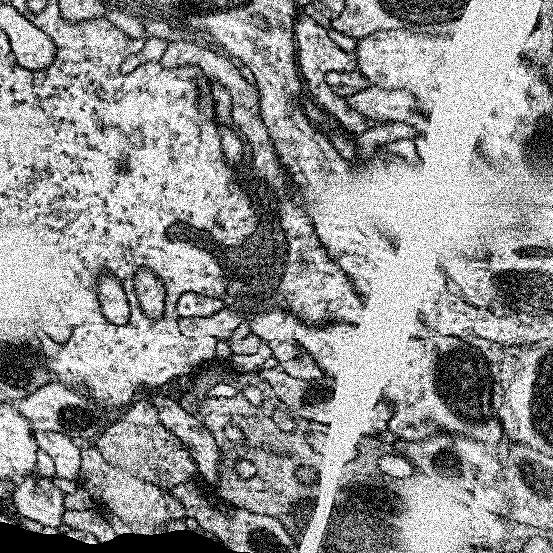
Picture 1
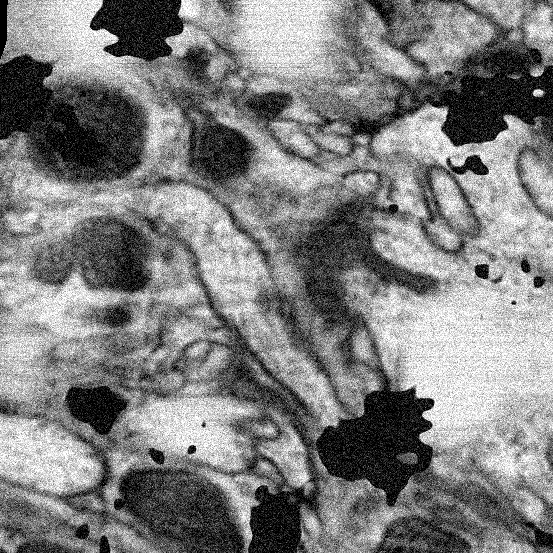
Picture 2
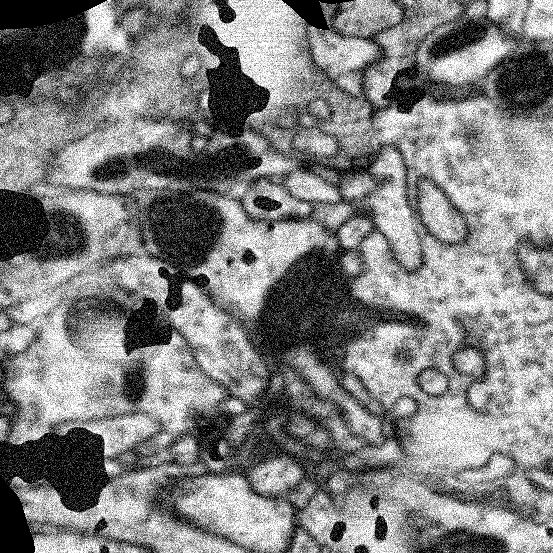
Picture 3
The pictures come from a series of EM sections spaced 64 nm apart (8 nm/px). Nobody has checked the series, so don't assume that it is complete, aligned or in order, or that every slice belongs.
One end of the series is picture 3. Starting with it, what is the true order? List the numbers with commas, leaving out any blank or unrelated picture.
3, 2, 1

